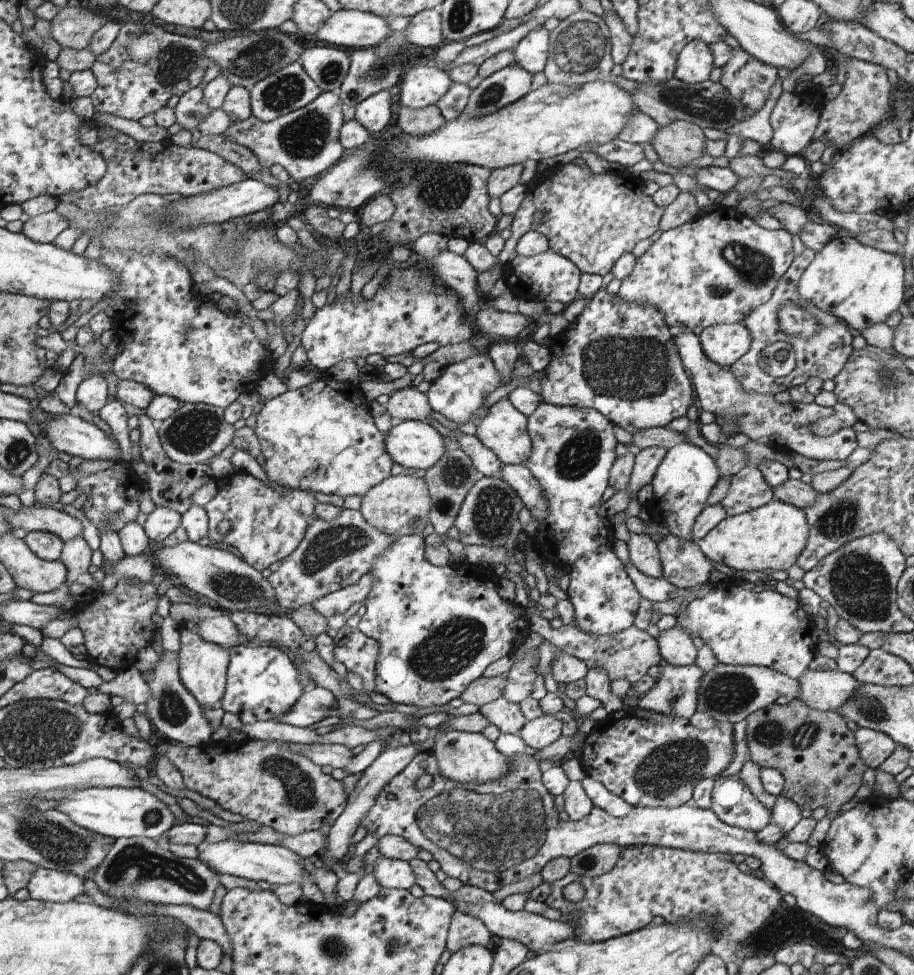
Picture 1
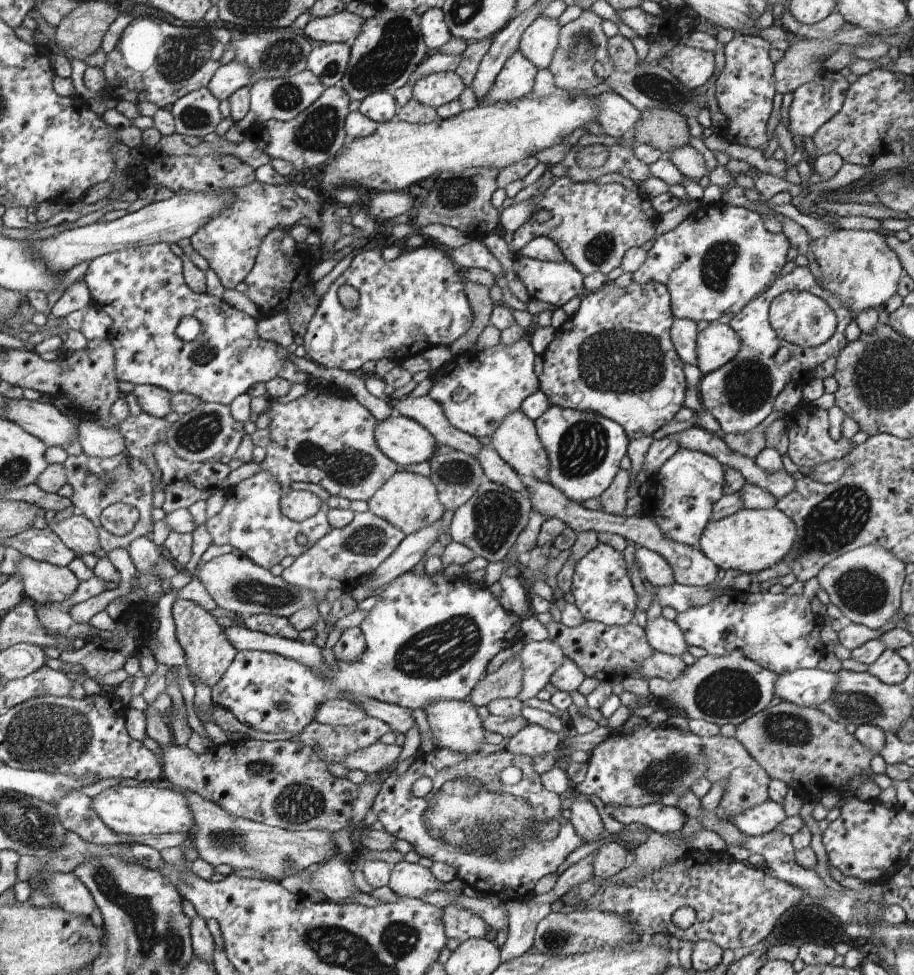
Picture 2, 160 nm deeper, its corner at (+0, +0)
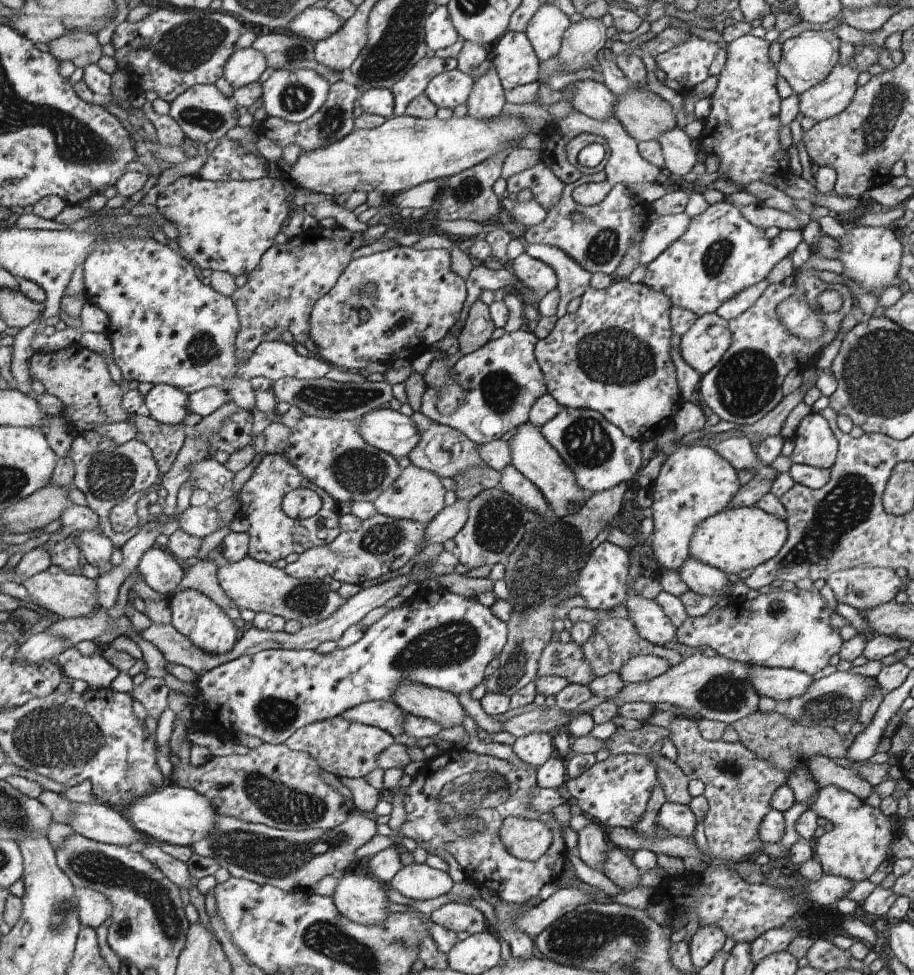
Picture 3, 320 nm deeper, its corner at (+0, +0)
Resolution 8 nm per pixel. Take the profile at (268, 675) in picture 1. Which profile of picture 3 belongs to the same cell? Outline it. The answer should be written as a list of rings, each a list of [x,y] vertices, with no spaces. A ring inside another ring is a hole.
[[[420,589],[411,598],[405,601],[399,608],[389,610],[380,620],[374,622],[366,632],[364,632],[363,638],[356,642],[349,648],[336,649],[329,654],[320,654],[314,649],[304,650],[292,650],[292,649],[269,649],[262,650],[257,654],[244,654],[238,659],[226,662],[224,665],[219,665],[213,670],[201,676],[196,681],[196,686],[204,698],[205,709],[208,710],[208,714],[214,714],[224,726],[231,733],[247,734],[248,736],[254,736],[259,738],[264,743],[272,745],[280,745],[286,743],[288,738],[292,737],[292,734],[296,733],[296,730],[311,725],[314,722],[330,720],[332,718],[340,716],[354,706],[359,706],[367,701],[386,700],[386,702],[394,702],[394,690],[404,684],[404,682],[416,682],[416,684],[422,684],[422,686],[428,686],[428,688],[436,688],[442,691],[451,692],[451,694],[458,695],[462,692],[471,692],[476,686],[482,683],[487,678],[487,667],[494,658],[497,658],[503,653],[503,647],[506,643],[506,624],[500,618],[496,618],[496,614],[492,612],[491,608],[486,607],[477,598],[464,598],[458,594],[451,594],[446,589],[441,591],[435,591],[429,589]]]

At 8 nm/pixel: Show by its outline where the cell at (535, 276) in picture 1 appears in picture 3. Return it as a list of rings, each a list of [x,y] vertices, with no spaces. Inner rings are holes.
[[[526,252],[512,262],[514,276],[536,296],[538,303],[552,290],[558,290],[558,278],[552,266],[532,258]]]

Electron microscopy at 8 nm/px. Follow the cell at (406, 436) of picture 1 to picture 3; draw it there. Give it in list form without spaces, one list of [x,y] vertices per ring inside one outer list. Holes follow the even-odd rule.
[[[389,407],[381,408],[371,413],[367,413],[360,420],[360,434],[370,444],[378,450],[384,450],[394,458],[409,456],[409,454],[420,444],[420,430],[410,416],[402,416],[400,412],[394,412]]]

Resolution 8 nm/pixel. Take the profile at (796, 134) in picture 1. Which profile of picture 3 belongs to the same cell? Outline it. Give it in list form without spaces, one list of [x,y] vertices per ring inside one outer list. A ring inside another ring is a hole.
[[[856,44],[854,49],[856,50],[856,54],[854,54],[854,58],[852,58],[848,64],[842,64],[842,66],[840,66],[840,64],[837,63],[827,78],[824,78],[822,82],[818,82],[818,84],[800,94],[799,108],[804,116],[813,118],[819,123],[822,120],[828,120],[828,118],[837,116],[852,102],[852,98],[859,88],[858,84],[856,84],[858,75],[861,72],[865,72],[866,68],[870,68],[870,66],[878,62],[880,50],[883,50],[884,47],[860,46],[860,44]]]

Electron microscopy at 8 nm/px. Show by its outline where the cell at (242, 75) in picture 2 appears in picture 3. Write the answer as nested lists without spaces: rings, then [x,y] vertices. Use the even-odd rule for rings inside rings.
[[[251,46],[235,50],[232,57],[224,66],[224,78],[236,90],[258,81],[262,72],[266,70],[266,58],[262,52]]]

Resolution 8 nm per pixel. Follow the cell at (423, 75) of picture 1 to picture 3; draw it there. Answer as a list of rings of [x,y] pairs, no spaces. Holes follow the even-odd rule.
[[[454,69],[434,76],[424,94],[438,109],[447,107],[453,110],[468,101],[473,85],[474,78]]]

